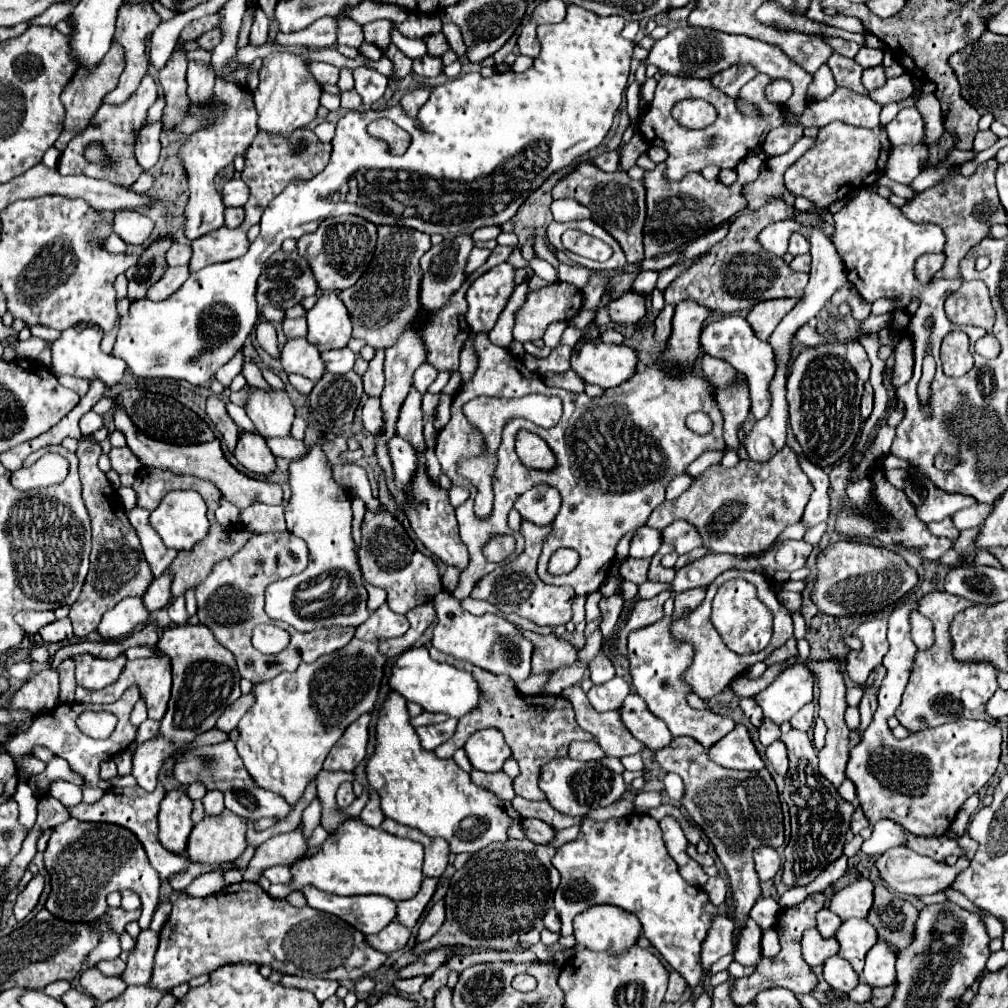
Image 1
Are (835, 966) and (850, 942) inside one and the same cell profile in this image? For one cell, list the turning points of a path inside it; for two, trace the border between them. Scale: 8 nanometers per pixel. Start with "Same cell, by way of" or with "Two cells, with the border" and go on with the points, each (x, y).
Two cells, with the border (838, 955), (848, 960), (855, 969), (855, 972), (861, 974)

